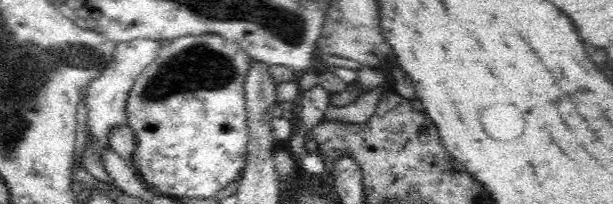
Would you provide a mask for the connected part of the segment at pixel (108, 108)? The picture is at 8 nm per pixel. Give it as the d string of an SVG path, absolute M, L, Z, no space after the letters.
M145 38L117 43L111 62L106 64L106 67L95 80L91 80L91 84L84 91L84 94L86 94L86 107L88 108L88 125L86 127L89 137L87 142L91 141L93 143L100 161L101 152L110 147L108 132L116 126L128 124L126 115L128 94L143 70L158 58L161 46L162 44L158 40Z

